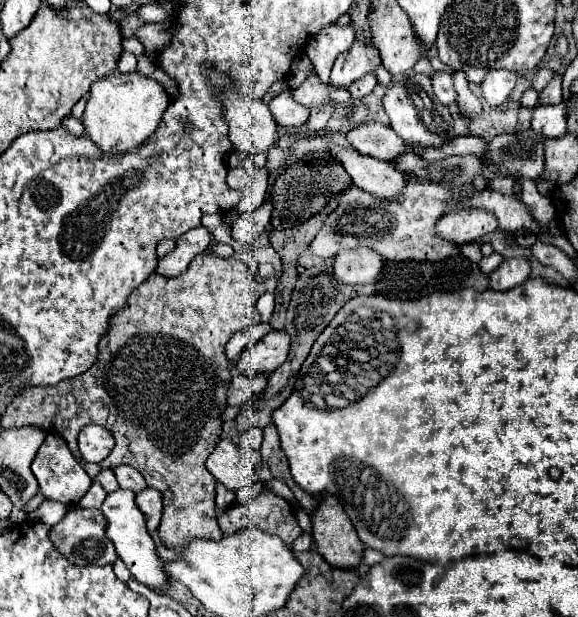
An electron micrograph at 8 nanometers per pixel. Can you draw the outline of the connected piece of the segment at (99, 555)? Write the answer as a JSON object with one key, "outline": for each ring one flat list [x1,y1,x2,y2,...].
{"outline":[[72,506,66,514,66,518,62,518,62,522,58,522,52,532,50,532,50,540,54,542,54,546,58,548,58,552,62,552,72,564,76,566,102,566,102,564,112,564,118,560,116,548,110,542,110,538,106,536,106,518,102,516,100,510,90,510,90,508,80,508,80,506]]}

